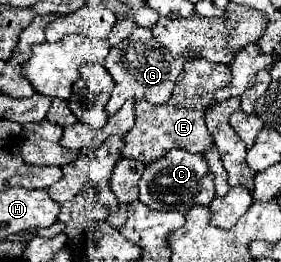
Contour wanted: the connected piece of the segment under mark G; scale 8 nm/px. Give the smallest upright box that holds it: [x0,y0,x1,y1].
[104,27,192,115]

